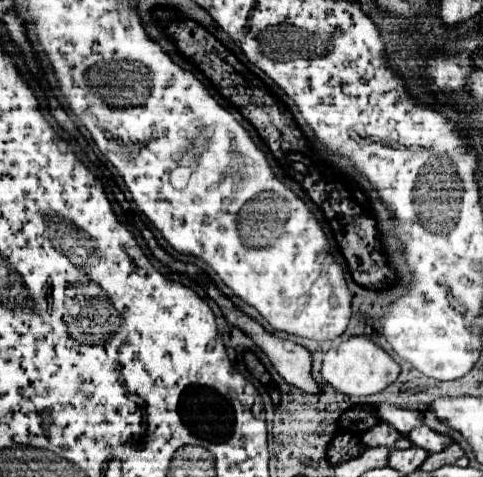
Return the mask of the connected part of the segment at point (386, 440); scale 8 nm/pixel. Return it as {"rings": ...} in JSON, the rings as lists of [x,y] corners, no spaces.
{"rings":[[[380,423],[380,425],[374,425],[368,433],[364,433],[362,437],[364,445],[368,447],[396,447],[396,449],[408,449],[412,443],[408,437],[404,437],[402,433],[398,433],[392,425],[388,423]]]}

